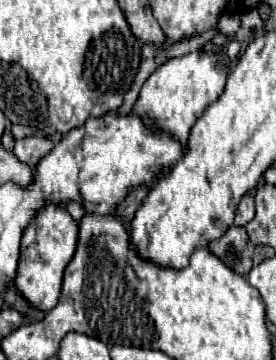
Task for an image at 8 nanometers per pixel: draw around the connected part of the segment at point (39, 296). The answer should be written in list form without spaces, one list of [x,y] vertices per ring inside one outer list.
[[[46,205],[44,209],[40,209],[34,221],[26,227],[22,235],[22,257],[18,265],[16,287],[34,307],[50,311],[58,303],[64,269],[74,257],[76,241],[78,241],[78,223],[70,217],[68,211],[64,211],[64,207],[58,205]]]

